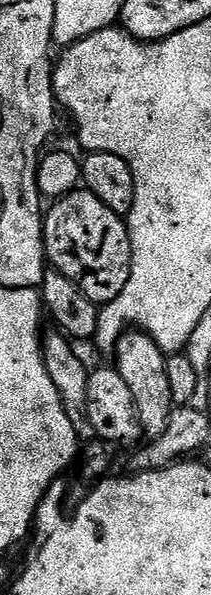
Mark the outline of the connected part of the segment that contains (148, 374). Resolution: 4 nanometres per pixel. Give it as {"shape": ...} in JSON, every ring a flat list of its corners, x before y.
{"shape":[[134,328,120,336,113,347,113,353,114,369,118,370,121,376,125,376,125,384,129,384,129,392,133,392,135,397,140,431,148,439,161,437,167,431,167,418,173,409,170,397,163,395,169,388,168,355,164,354,158,343,147,334]]}

